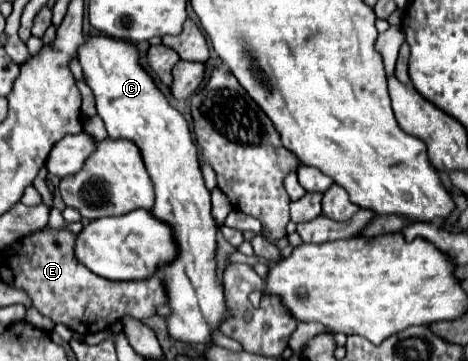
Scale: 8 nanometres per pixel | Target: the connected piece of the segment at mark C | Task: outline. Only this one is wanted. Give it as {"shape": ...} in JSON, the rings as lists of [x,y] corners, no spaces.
{"shape":[[[89,35],[85,43],[79,45],[77,55],[109,137],[129,139],[141,149],[147,173],[151,173],[155,185],[155,207],[151,213],[173,227],[179,245],[179,257],[173,265],[159,269],[169,293],[169,335],[185,343],[207,343],[211,341],[211,331],[225,317],[225,297],[223,285],[215,275],[217,223],[211,217],[211,199],[201,177],[199,155],[191,141],[189,125],[183,115],[169,105],[167,97],[141,65],[135,43],[109,35]]]}

